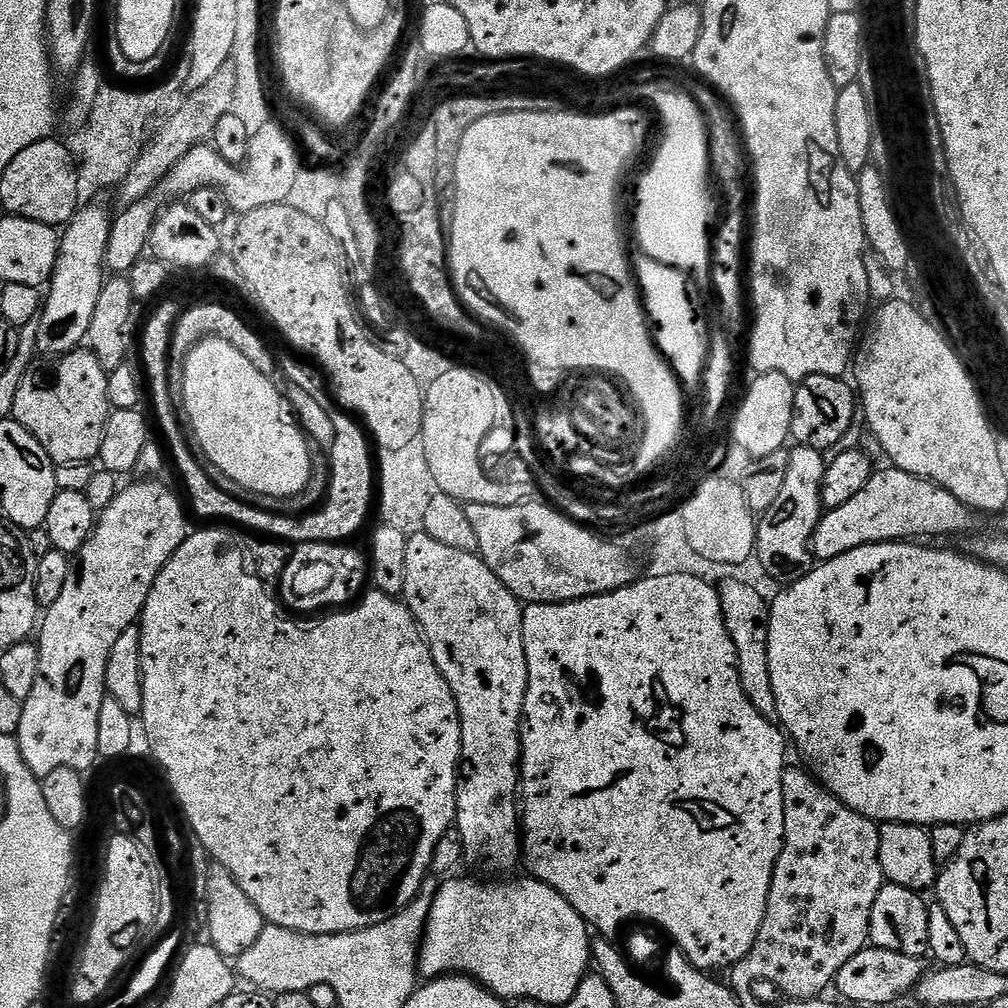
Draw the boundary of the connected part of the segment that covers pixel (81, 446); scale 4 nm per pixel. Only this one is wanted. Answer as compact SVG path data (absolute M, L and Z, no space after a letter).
M91 350L68 352L65 356L54 356L43 362L45 364L33 362L26 374L22 374L11 419L17 420L27 432L38 438L53 464L95 461L100 455L102 434L110 411L108 373Z

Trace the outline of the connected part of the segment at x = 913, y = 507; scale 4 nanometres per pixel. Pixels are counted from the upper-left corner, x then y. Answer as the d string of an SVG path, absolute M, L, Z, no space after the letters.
M886 466L881 472L880 469L873 471L870 482L866 482L866 486L862 486L862 490L858 490L858 494L854 494L854 498L850 498L850 502L846 502L844 505L838 506L837 508L827 509L827 511L821 515L818 526L812 534L812 554L817 561L823 562L830 558L838 558L838 554L846 554L846 550L858 550L858 546L866 546L867 544L881 544L882 542L890 542L891 540L912 542L917 538L924 538L920 536L957 536L957 538L960 538L969 531L968 516L970 516L969 509L966 508L965 504L959 501L950 490L944 489L934 481L927 480L924 477L916 477L914 474L907 473L906 470Z

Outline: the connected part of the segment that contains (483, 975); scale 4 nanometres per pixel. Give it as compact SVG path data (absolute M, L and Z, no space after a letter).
M456 878L445 879L437 887L436 898L432 901L418 953L419 975L424 978L439 978L449 974L471 976L505 1002L533 1000L541 1006L567 1006L584 977L589 975L593 963L593 937L574 906L570 906L570 902L566 902L558 890L546 886L541 880L500 878L497 884L483 884L480 880L452 879Z

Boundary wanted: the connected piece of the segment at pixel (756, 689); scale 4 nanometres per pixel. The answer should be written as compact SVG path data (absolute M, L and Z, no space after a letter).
M721 580L718 584L726 630L736 643L736 663L740 670L740 681L750 706L758 710L767 720L778 721L778 702L774 702L774 686L770 686L770 654L768 653L768 609L769 601L757 594L746 582Z

